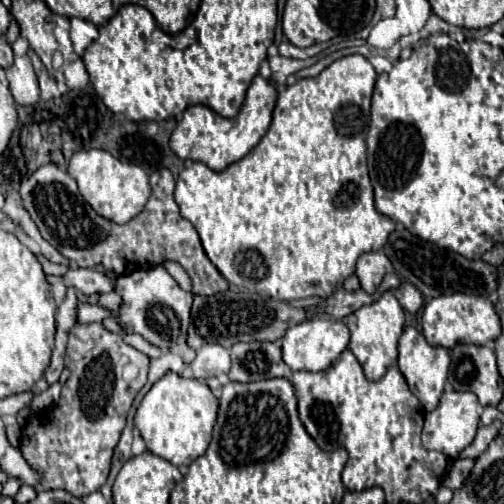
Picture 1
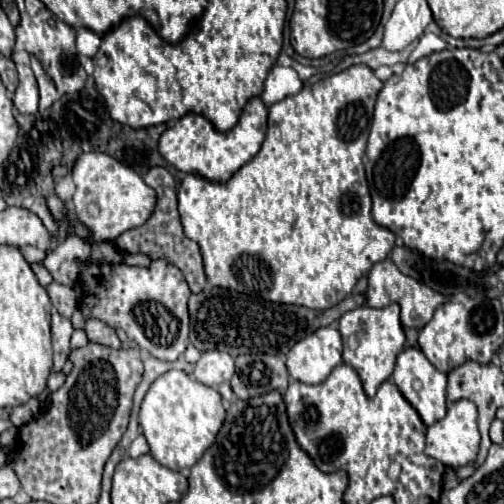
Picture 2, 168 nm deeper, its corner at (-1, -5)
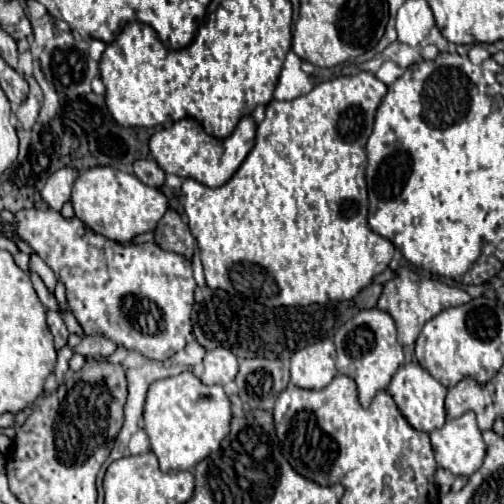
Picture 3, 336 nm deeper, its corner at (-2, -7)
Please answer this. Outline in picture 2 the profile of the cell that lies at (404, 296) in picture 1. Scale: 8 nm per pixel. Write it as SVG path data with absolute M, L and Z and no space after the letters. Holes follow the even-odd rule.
M387 258L385 262L379 262L377 266L373 266L373 270L369 272L369 288L367 288L367 304L373 306L373 308L379 308L379 306L389 306L389 304L399 304L400 308L400 320L403 326L407 328L417 328L421 330L425 326L425 322L429 322L429 318L433 316L433 310L447 302L449 298L445 294L439 294L435 292L433 288L429 288L427 284L411 278L411 276L405 276L397 270L397 266Z

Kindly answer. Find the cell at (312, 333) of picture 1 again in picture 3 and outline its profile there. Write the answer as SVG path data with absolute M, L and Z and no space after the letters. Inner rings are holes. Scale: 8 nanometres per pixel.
M330 338L314 342L292 356L292 382L298 388L322 390L336 376L336 348Z

